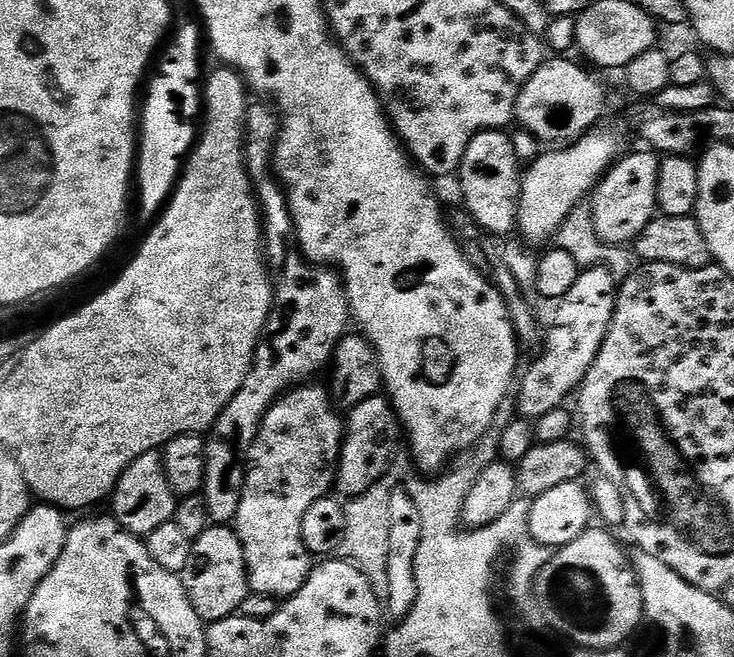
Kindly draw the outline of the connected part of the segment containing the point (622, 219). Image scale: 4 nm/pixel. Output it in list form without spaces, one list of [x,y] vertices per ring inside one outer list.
[[[655,151],[632,152],[629,156],[621,155],[616,163],[600,179],[590,197],[594,230],[600,243],[611,246],[631,245],[646,230],[646,226],[657,215],[656,199],[658,198],[658,166],[660,156]]]

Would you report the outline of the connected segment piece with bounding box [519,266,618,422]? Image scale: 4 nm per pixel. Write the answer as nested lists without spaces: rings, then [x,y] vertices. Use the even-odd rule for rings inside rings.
[[[607,266],[585,267],[580,273],[578,282],[566,290],[566,294],[555,305],[556,313],[552,316],[552,325],[547,325],[546,339],[543,341],[544,357],[536,360],[528,368],[528,373],[521,375],[521,392],[519,400],[519,415],[535,422],[542,414],[561,407],[568,395],[575,393],[580,383],[586,378],[594,358],[598,358],[602,342],[608,333],[608,327],[612,321],[612,315],[616,309],[616,293],[618,291],[618,280],[613,276]]]

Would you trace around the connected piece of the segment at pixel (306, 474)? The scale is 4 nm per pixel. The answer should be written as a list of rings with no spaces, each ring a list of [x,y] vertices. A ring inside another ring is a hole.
[[[304,382],[289,388],[269,406],[248,451],[244,493],[238,502],[238,514],[234,521],[236,537],[242,542],[246,558],[249,589],[277,598],[287,598],[302,590],[312,573],[314,557],[306,550],[306,542],[302,542],[302,518],[306,518],[306,510],[310,510],[316,500],[333,491],[336,478],[334,465],[340,458],[340,447],[344,441],[345,421],[336,413],[338,408],[331,391],[325,385],[323,388],[312,383],[316,382]]]

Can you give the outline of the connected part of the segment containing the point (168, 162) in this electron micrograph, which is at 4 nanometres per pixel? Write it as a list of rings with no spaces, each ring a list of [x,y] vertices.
[[[197,23],[179,28],[159,57],[158,70],[150,84],[146,102],[142,104],[136,182],[140,184],[140,200],[146,214],[157,215],[171,197],[184,157],[195,145],[200,114],[200,40],[202,44],[202,32]]]

